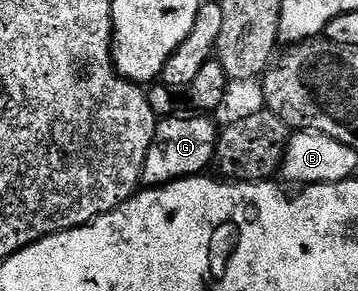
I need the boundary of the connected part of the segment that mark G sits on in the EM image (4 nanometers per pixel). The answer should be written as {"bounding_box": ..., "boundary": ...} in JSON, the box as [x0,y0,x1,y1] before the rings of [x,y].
{"bounding_box":[140,114,218,189],"boundary":[[[204,114],[192,116],[168,116],[156,125],[156,136],[152,140],[150,150],[146,150],[146,162],[140,175],[141,185],[145,189],[161,188],[164,184],[172,184],[175,180],[187,180],[190,176],[207,173],[216,159],[216,138],[218,124],[215,119]]]}

